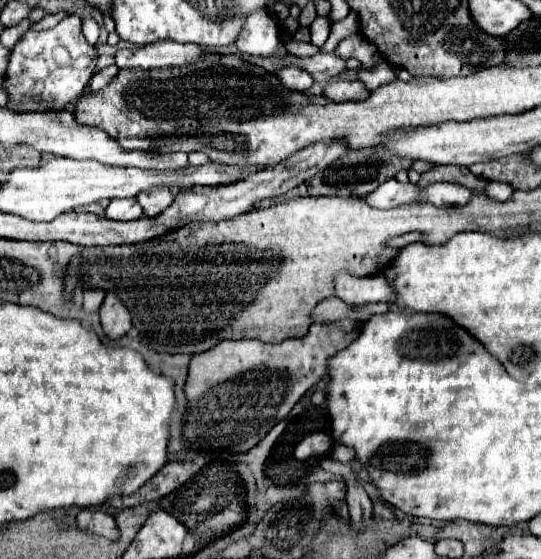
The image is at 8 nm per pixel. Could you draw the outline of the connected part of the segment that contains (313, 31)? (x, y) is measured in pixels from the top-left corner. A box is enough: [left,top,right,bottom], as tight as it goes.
[310,18,330,46]

